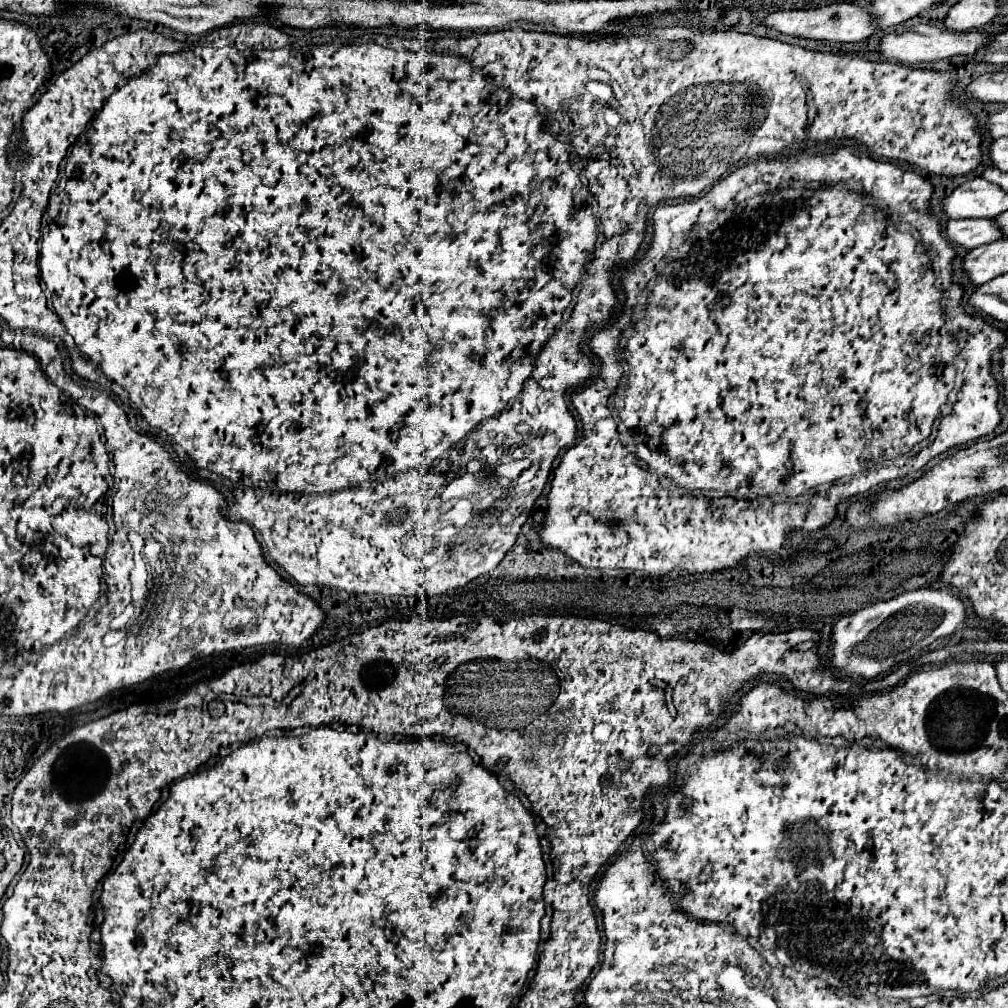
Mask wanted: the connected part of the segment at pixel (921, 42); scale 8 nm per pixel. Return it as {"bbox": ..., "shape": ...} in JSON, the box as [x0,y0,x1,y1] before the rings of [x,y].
{"bbox":[881,25,993,63],"shape":[[[915,25],[911,27],[911,31],[903,31],[903,33],[891,33],[885,35],[885,39],[881,41],[881,53],[885,59],[895,59],[899,63],[923,63],[923,61],[939,61],[939,59],[947,59],[947,57],[955,57],[961,55],[965,59],[973,59],[973,55],[977,51],[981,51],[981,47],[989,47],[989,43],[993,41],[993,35],[987,33],[979,33],[979,31],[971,31],[971,33],[957,33],[957,31],[947,31],[947,29],[939,29],[933,25]]]}

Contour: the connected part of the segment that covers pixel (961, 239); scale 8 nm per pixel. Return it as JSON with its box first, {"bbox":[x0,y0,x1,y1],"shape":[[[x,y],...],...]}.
{"bbox":[947,219,1003,249],"shape":[[[957,219],[949,221],[947,235],[961,247],[973,249],[1001,239],[1003,231],[997,227],[995,219]]]}

